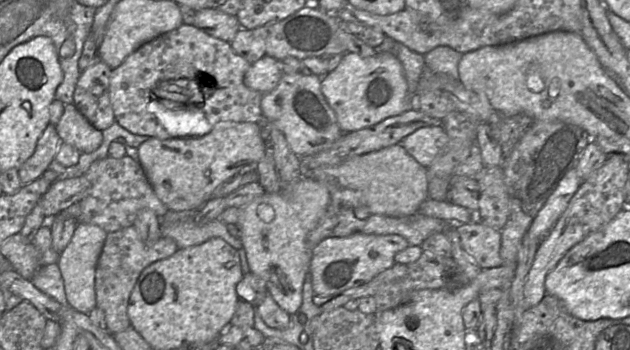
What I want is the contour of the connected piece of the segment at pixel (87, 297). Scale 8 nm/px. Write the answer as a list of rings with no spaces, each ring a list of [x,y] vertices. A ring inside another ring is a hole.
[[[78,224],[69,244],[57,259],[57,265],[63,278],[68,304],[86,315],[89,315],[97,306],[95,291],[96,267],[106,237],[107,232],[99,226]]]

